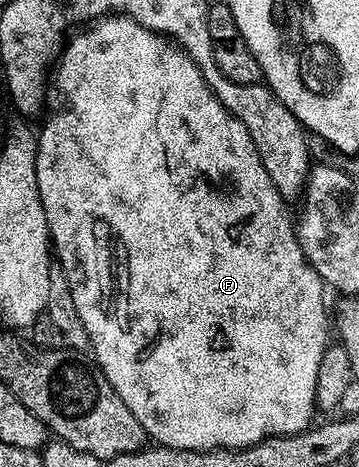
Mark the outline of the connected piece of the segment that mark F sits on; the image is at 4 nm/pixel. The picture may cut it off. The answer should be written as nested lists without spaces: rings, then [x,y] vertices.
[[[101,19],[67,41],[58,60],[60,73],[57,76],[55,73],[54,80],[60,83],[68,99],[68,109],[45,122],[44,129],[38,132],[36,146],[38,194],[46,214],[50,244],[70,282],[78,318],[82,318],[82,326],[86,326],[91,355],[106,374],[110,386],[114,386],[122,402],[126,402],[130,414],[138,418],[145,433],[151,439],[153,436],[157,445],[193,450],[235,450],[259,444],[277,434],[305,431],[313,423],[311,412],[317,411],[316,362],[330,344],[324,337],[324,319],[327,316],[329,319],[330,312],[324,309],[326,285],[310,270],[308,259],[300,251],[299,239],[294,238],[298,228],[293,213],[292,216],[284,213],[285,201],[277,197],[276,187],[268,183],[268,175],[260,155],[252,147],[250,134],[242,122],[234,119],[226,106],[220,104],[219,98],[213,96],[198,66],[184,49],[169,37],[143,28],[136,20],[112,19]]]

